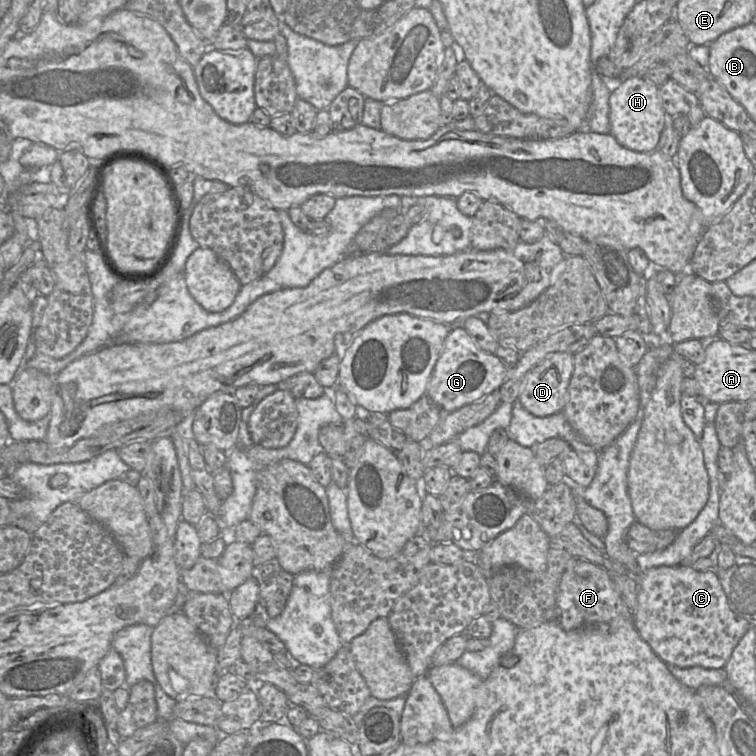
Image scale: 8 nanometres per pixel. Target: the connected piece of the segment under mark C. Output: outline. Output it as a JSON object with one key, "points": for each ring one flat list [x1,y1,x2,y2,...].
{"points":[[683,565,661,566,643,571,638,584,637,606,631,611,634,626,667,665,721,669,740,639,753,626,732,612,713,571,698,571]]}

